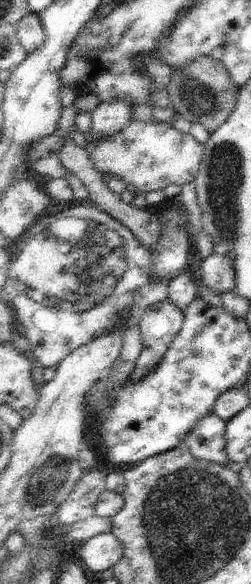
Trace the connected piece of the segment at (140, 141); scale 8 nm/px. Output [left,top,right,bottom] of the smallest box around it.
[86,120,206,194]

